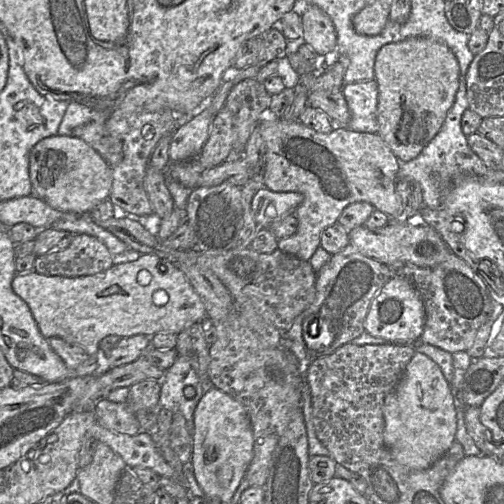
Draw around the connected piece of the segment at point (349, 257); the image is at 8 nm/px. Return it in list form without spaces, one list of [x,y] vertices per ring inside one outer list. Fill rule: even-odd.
[[[349,244],[342,251],[333,254],[316,272],[316,296],[313,303],[294,319],[290,329],[283,334],[301,344],[310,360],[331,355],[365,332],[364,321],[370,304],[392,277],[391,268],[386,264],[359,253]],[[304,319],[314,319],[318,329],[302,324]]]

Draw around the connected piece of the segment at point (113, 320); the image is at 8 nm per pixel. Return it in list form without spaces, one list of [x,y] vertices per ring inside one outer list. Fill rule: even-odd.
[[[143,254],[138,259],[113,264],[109,269],[93,275],[65,277],[43,275],[35,271],[16,273],[13,291],[26,302],[41,334],[49,339],[59,337],[82,346],[89,356],[97,355],[99,342],[108,335],[121,338],[137,334],[152,337],[157,333],[176,333],[207,317],[205,305],[184,273],[172,262],[155,254]]]

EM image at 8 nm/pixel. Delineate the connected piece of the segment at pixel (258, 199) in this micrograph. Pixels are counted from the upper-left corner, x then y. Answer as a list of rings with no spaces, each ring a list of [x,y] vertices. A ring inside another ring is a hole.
[[[265,187],[252,199],[252,212],[260,228],[268,229],[288,215],[293,215],[304,199],[299,192],[274,192]]]

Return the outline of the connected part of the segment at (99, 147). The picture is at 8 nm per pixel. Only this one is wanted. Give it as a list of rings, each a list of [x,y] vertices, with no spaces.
[[[90,122],[75,128],[72,135],[89,144],[112,168],[123,160],[121,141],[111,136],[104,124]]]

